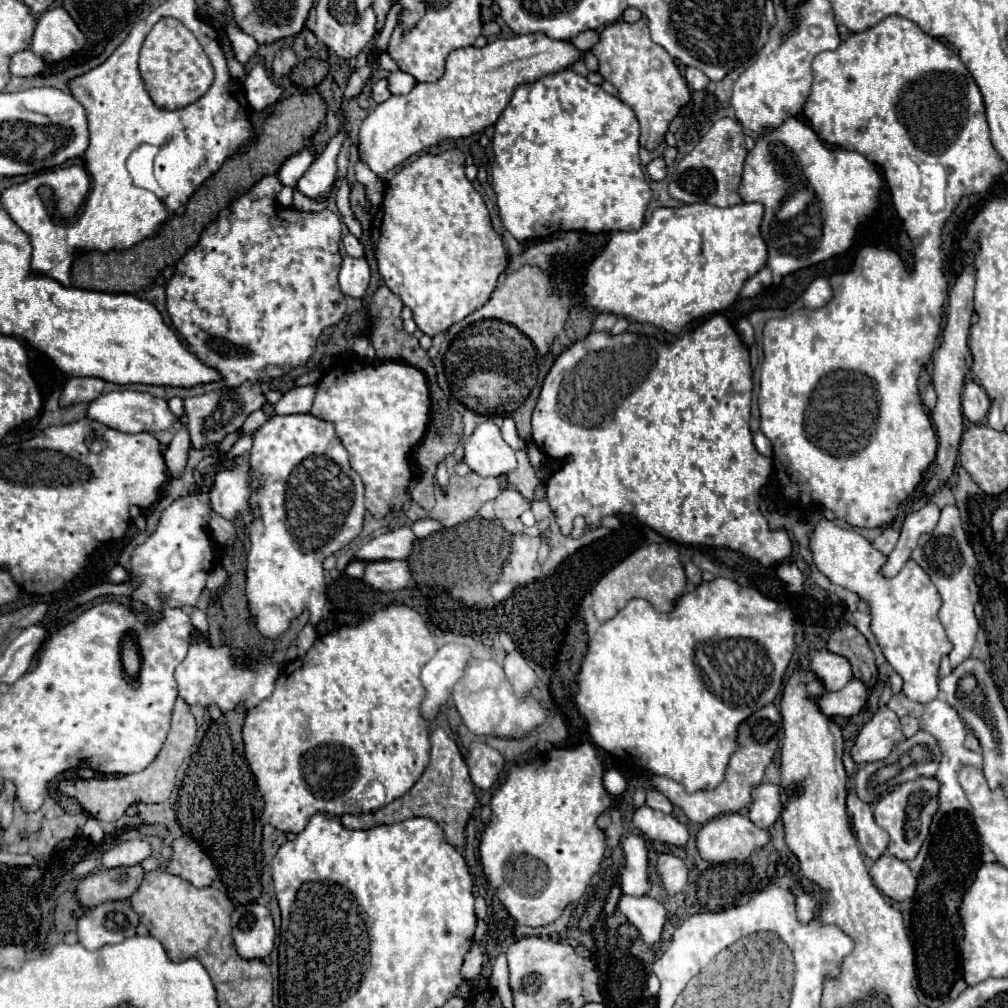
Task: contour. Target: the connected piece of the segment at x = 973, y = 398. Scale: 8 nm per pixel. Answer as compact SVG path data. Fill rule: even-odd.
M968 380L964 384L964 392L962 392L962 412L964 412L964 416L970 422L980 424L988 414L988 406L990 406L990 400L988 400L986 390L980 384L976 384L974 380Z

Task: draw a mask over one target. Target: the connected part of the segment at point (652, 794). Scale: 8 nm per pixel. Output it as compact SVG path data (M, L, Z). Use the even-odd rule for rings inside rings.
M648 790L646 806L652 808L652 810L660 810L660 812L664 812L664 814L670 814L670 812L672 812L670 800L668 800L664 794L660 794L658 790Z

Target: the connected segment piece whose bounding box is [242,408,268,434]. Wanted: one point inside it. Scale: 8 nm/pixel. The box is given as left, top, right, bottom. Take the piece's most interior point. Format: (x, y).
(256, 419)

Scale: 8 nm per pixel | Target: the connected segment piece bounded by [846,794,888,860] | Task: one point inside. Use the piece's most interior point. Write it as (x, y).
(873, 840)

